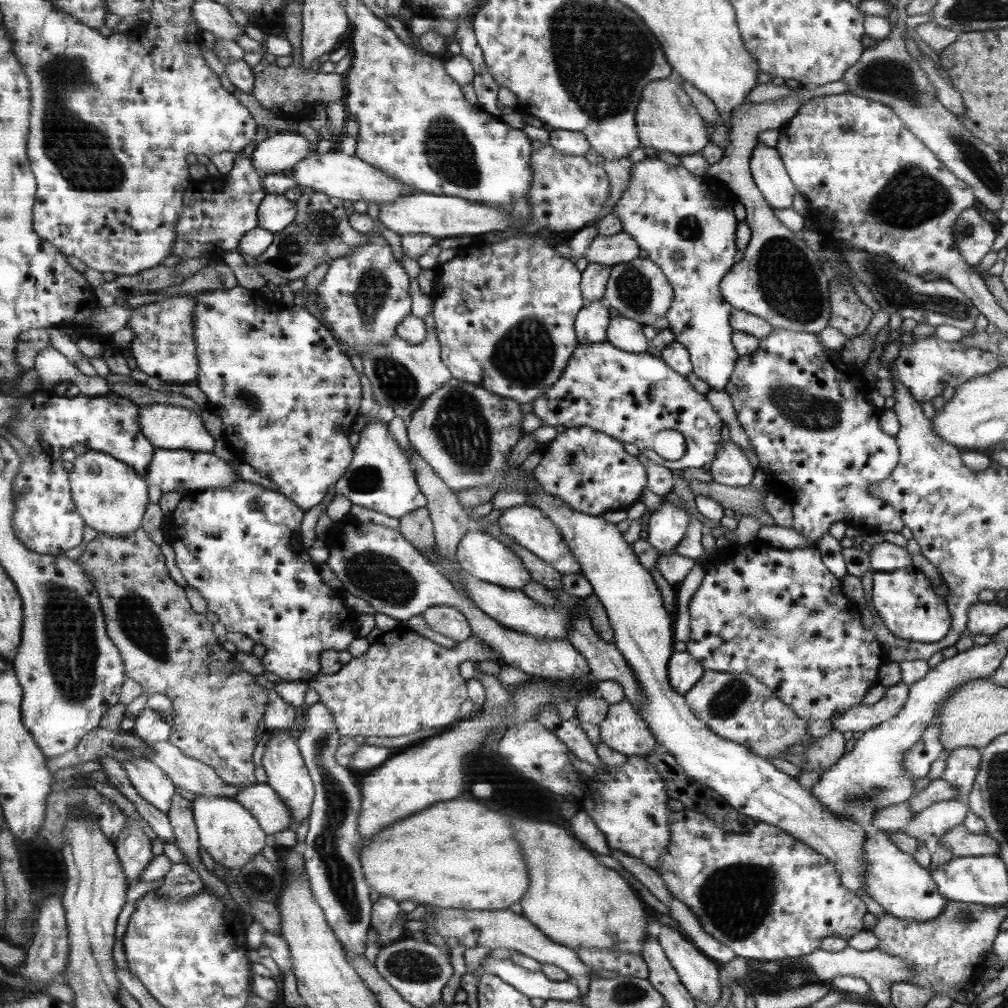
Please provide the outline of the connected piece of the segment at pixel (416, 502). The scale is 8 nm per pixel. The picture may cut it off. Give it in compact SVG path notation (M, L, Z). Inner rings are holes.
M376 412L370 416L370 422L364 426L360 434L353 463L350 464L345 476L335 483L334 497L336 494L341 494L353 504L364 506L368 510L376 510L392 518L400 518L424 508L428 498L417 484L416 472L412 469L411 461L388 432L388 424L373 420L375 415Z

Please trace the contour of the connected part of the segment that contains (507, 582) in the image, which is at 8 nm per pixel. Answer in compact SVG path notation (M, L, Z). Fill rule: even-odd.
M475 529L462 537L462 541L460 541L457 548L457 559L459 566L470 572L472 576L477 576L487 583L502 585L504 588L522 591L533 580L532 573L525 567L521 557L513 549L508 548L488 533Z

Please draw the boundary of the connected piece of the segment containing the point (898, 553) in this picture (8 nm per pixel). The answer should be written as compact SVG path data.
M876 543L868 555L875 572L894 572L913 564L913 558L907 549L894 543Z

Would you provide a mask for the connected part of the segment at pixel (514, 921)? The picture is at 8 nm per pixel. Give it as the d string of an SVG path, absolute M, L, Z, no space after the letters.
M432 908L432 913L426 914L425 921L410 920L407 922L407 928L410 933L426 932L428 926L433 926L436 934L445 938L455 937L459 940L460 945L466 949L486 947L494 950L497 948L506 948L524 956L529 956L542 964L554 964L565 970L570 979L580 988L581 994L585 995L589 991L591 983L590 976L592 971L580 959L575 950L560 946L552 942L548 936L545 936L538 930L535 924L532 924L522 915L506 910L484 910L484 911L462 911L460 909L438 909Z

